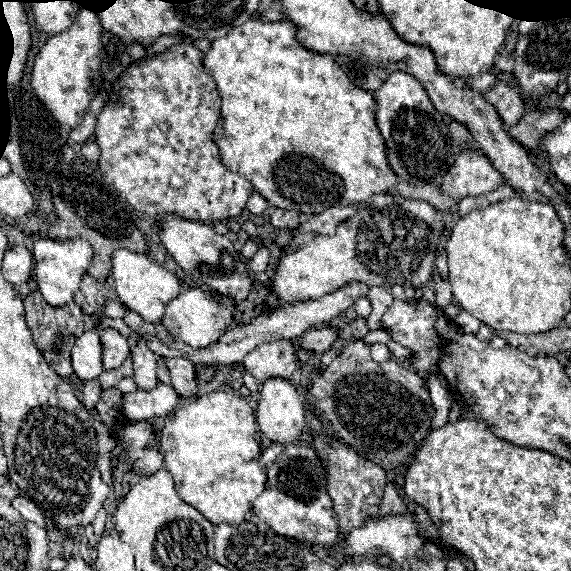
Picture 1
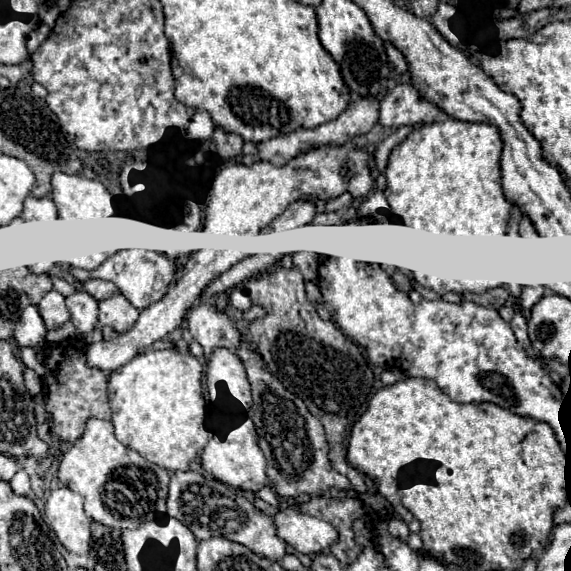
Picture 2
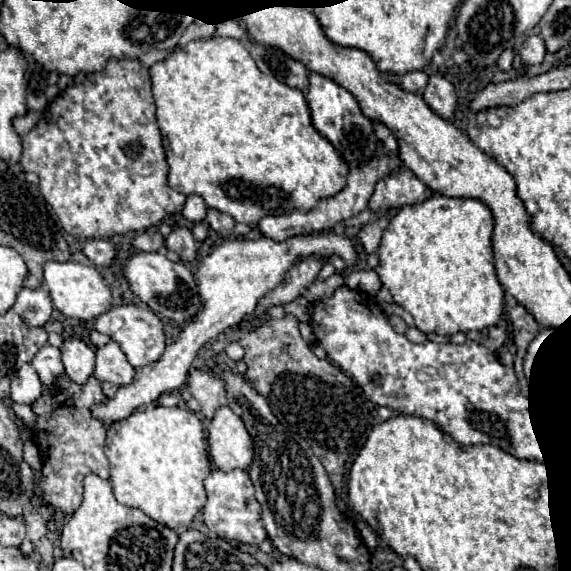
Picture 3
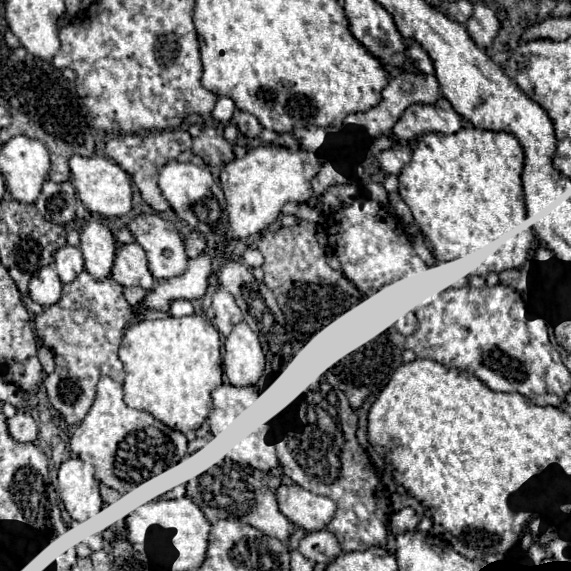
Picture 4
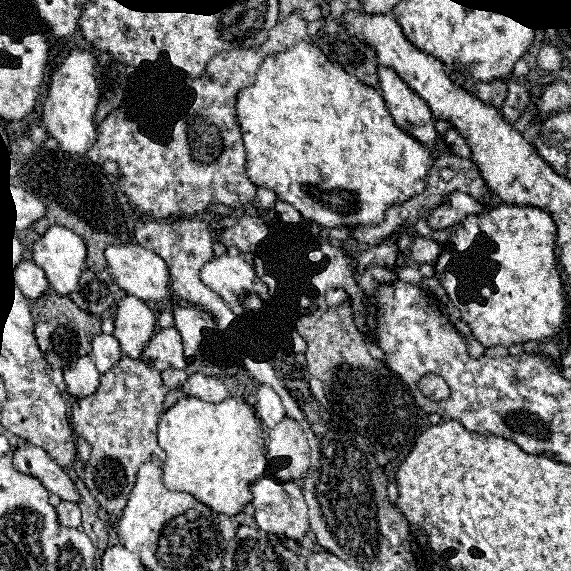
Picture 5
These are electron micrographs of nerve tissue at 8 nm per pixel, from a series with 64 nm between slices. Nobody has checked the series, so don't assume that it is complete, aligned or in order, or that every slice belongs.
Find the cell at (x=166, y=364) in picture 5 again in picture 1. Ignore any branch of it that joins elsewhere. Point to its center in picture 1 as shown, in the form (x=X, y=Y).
(x=183, y=382)

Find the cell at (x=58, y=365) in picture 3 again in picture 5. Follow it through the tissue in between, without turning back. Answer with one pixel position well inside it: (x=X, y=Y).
(x=105, y=351)

